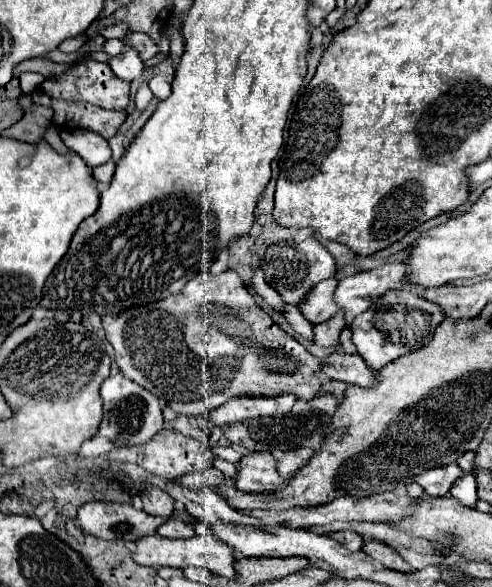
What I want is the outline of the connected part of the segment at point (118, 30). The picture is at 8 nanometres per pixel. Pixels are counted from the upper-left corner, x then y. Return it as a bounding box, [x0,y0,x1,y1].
[100,23,128,39]

